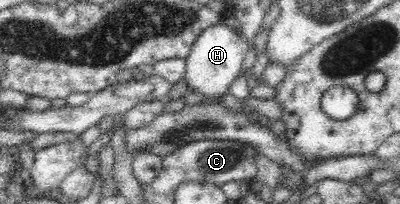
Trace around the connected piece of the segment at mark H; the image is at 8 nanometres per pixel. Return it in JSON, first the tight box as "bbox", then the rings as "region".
{"bbox":[184,22,249,102],"region":[[[219,22],[210,25],[196,38],[186,56],[187,70],[184,79],[189,89],[205,96],[205,102],[228,96],[229,87],[242,72],[248,50],[249,42],[241,29],[234,29]]]}

